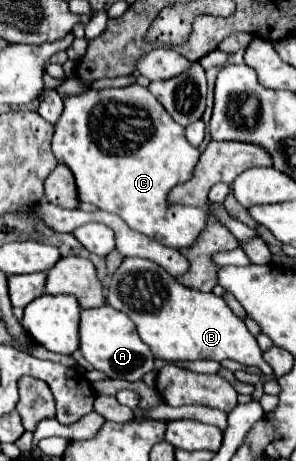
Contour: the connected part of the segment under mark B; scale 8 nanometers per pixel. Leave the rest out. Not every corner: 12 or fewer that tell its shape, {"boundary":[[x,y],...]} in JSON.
{"boundary":[[127,257],[107,303],[167,361],[273,373],[221,297]]}

